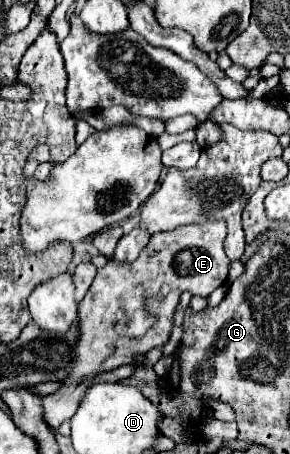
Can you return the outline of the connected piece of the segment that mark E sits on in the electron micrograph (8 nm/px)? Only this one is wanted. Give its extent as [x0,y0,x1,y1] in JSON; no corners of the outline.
[42,221,230,429]

